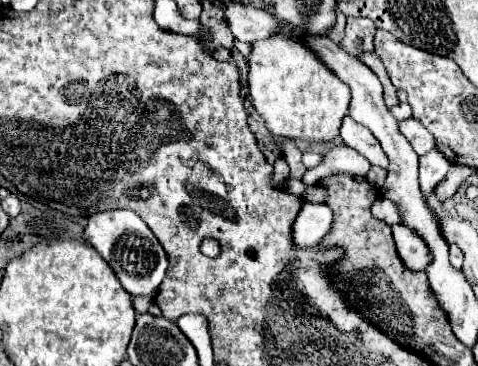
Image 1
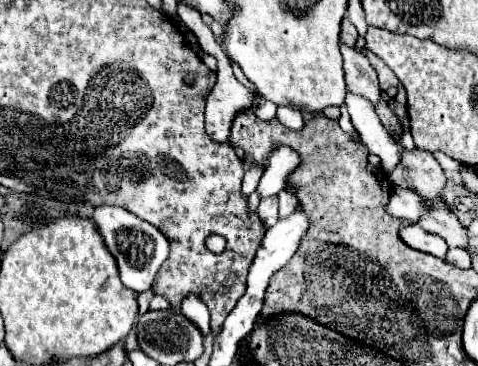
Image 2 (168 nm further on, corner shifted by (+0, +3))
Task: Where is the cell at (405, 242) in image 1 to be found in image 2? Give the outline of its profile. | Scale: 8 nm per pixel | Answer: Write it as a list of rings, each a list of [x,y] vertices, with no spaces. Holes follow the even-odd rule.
[[[417,223],[413,225],[407,225],[399,231],[399,237],[411,247],[411,249],[417,249],[417,251],[423,251],[423,253],[431,253],[439,259],[445,259],[445,253],[447,253],[447,243],[439,237],[439,235],[433,235],[433,233],[427,233],[423,231]]]

